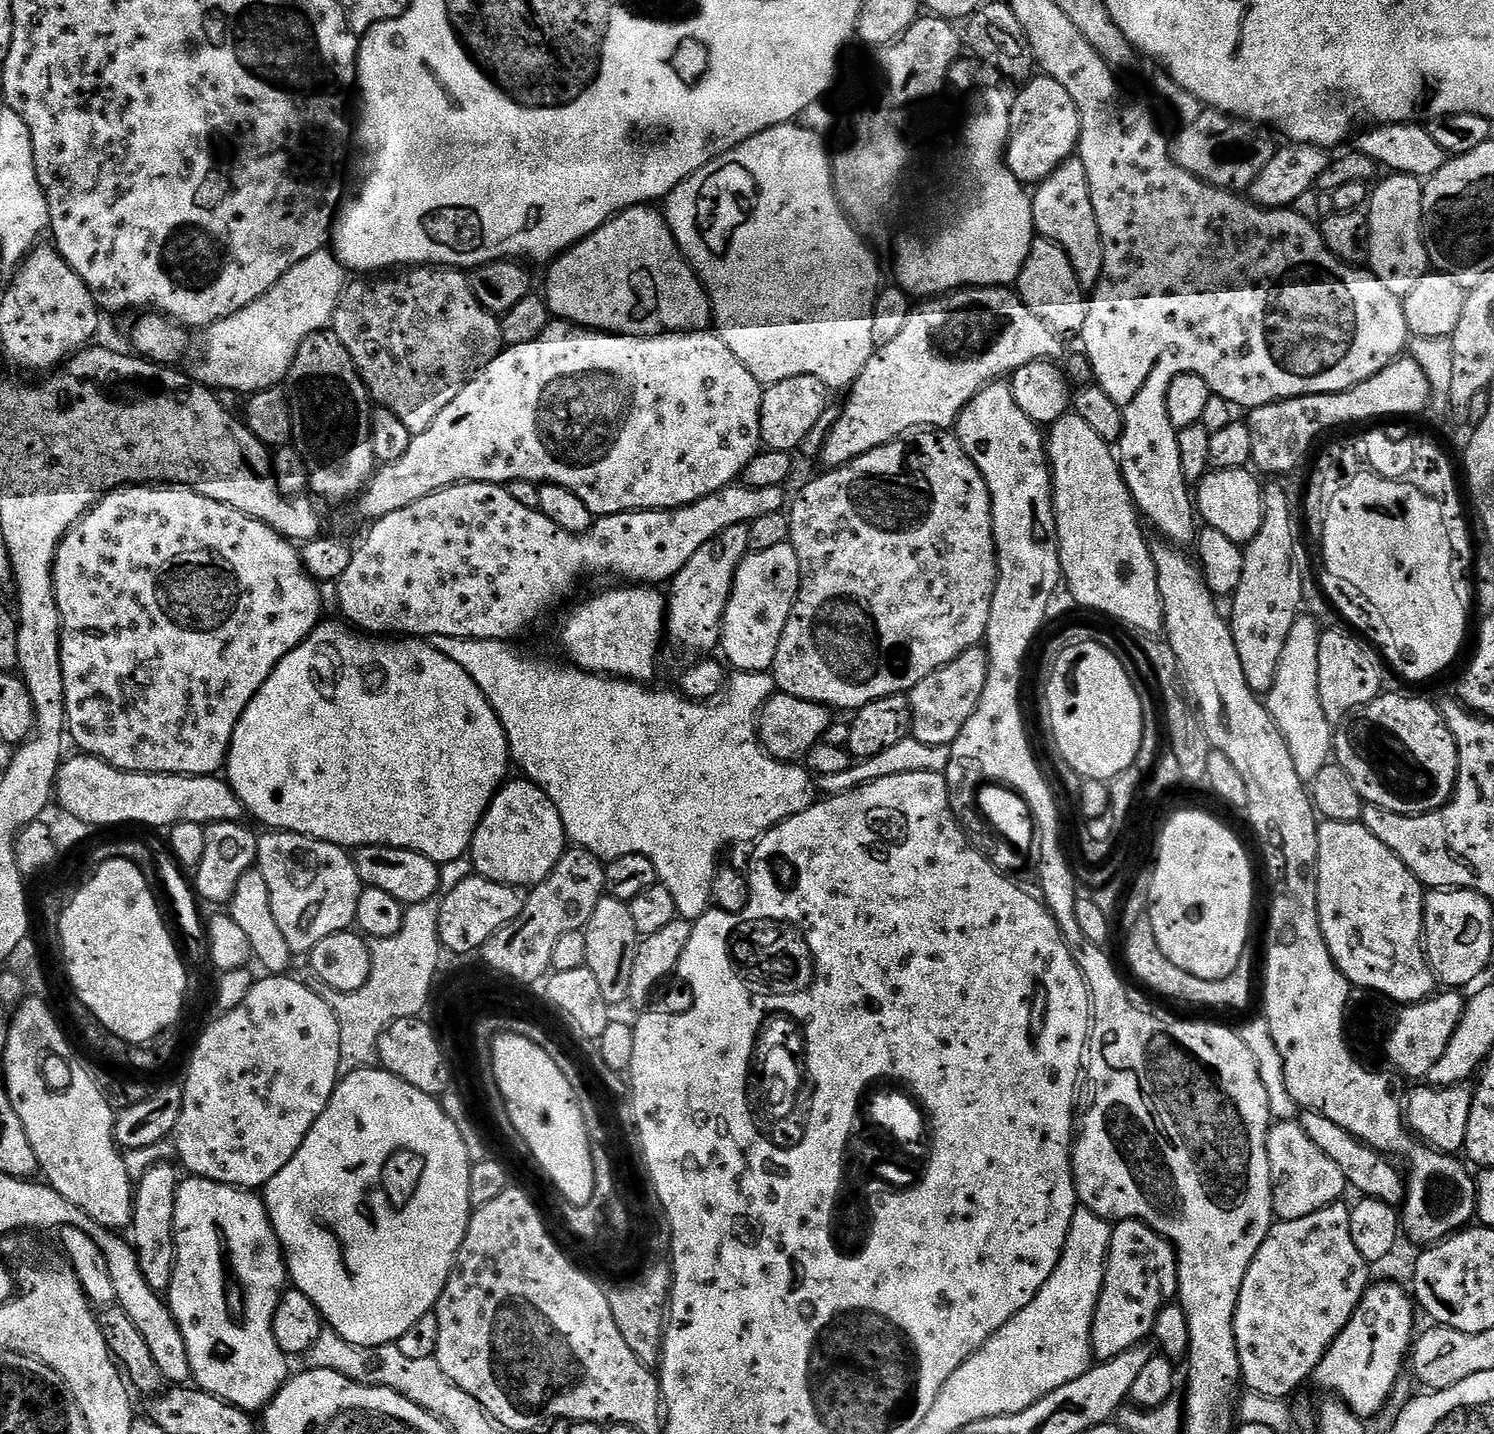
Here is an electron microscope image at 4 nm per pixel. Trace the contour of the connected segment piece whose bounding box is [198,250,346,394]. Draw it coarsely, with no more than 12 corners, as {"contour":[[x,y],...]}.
{"contour":[[328,250],[207,329],[199,379],[277,387],[346,287]]}

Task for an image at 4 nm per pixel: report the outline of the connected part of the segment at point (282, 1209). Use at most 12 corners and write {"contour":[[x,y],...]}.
{"contour":[[337,1083],[262,1189],[331,1331],[395,1344],[474,1211],[437,1097]]}

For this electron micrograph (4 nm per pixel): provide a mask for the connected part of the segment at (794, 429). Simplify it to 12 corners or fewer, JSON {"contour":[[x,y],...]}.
{"contour":[[816,375],[769,385],[761,445],[793,453],[830,408]]}

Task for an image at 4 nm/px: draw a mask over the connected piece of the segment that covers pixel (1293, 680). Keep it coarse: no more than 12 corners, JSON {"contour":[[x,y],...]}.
{"contour":[[1297,616],[1266,707],[1298,778],[1334,752],[1318,699],[1322,629]]}

